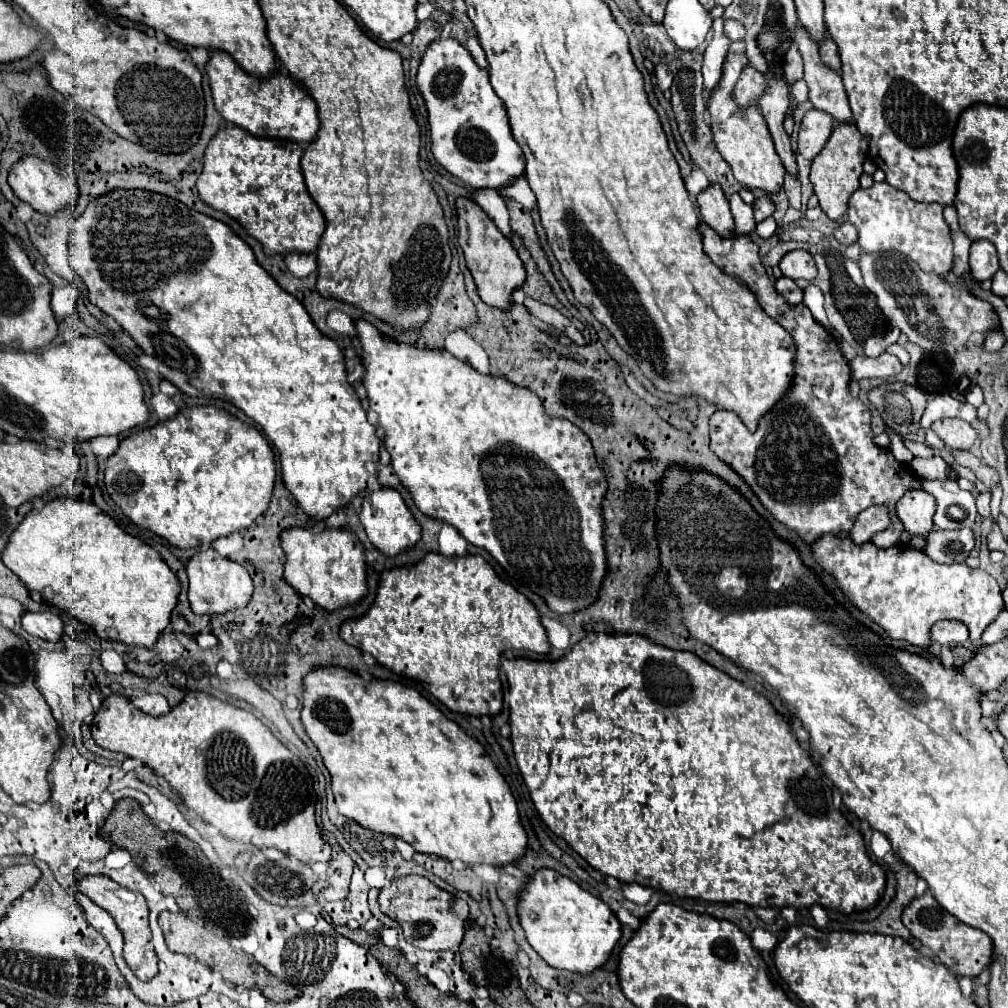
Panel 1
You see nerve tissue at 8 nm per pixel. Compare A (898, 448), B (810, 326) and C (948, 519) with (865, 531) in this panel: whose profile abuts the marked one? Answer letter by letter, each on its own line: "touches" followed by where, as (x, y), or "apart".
A: apart
B: touches (868, 508)
C: apart

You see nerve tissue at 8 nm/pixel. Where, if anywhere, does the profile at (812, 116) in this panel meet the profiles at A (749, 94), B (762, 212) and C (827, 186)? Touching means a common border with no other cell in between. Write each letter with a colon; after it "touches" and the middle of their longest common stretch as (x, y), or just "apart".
A: apart
B: apart
C: touches (825, 143)

